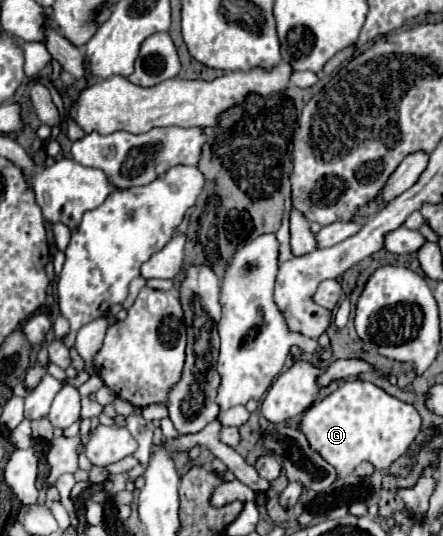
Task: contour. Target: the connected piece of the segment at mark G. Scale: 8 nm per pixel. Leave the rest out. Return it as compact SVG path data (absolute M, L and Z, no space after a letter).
M353 379L345 381L319 403L313 403L305 411L299 429L307 435L311 447L339 471L339 477L345 477L363 461L385 471L391 463L403 457L421 431L421 415L415 405L385 393L381 387Z

